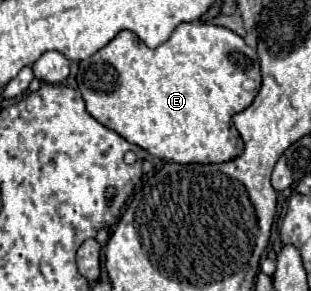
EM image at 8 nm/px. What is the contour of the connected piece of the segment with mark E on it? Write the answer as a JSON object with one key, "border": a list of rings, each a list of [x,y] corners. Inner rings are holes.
{"border":[[[182,23],[176,27],[176,31],[170,35],[166,43],[162,43],[158,49],[148,49],[134,33],[130,31],[120,31],[106,47],[96,51],[90,59],[80,61],[80,73],[76,77],[78,89],[86,101],[88,113],[98,119],[102,125],[114,129],[118,135],[122,135],[126,141],[140,145],[146,149],[150,155],[164,159],[164,161],[174,161],[174,163],[224,163],[236,159],[244,151],[244,141],[238,133],[238,129],[232,123],[232,117],[240,111],[244,111],[260,91],[260,61],[256,55],[256,49],[248,47],[242,37],[238,37],[234,31],[218,25],[206,25],[206,23]]]}

